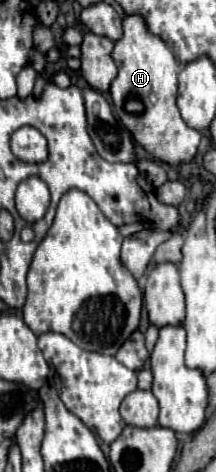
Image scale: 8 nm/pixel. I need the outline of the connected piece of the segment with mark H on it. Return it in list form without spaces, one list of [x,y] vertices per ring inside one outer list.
[[[140,16],[124,18],[124,36],[114,44],[114,62],[118,66],[118,76],[110,86],[114,110],[122,124],[132,132],[134,140],[156,160],[170,166],[182,166],[194,160],[200,132],[182,120],[176,106],[180,64],[162,38],[148,32],[146,22]]]

